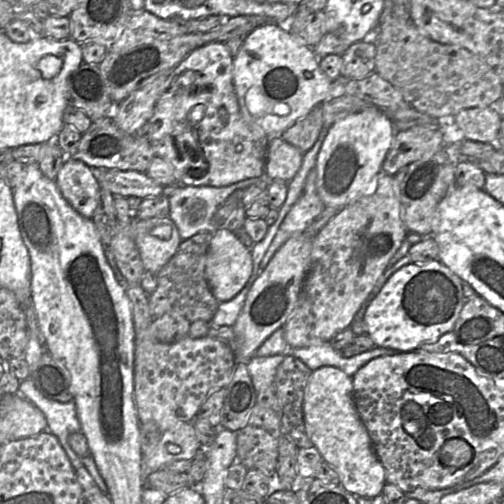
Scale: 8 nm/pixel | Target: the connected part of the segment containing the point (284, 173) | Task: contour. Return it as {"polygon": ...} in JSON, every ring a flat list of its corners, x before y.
{"polygon":[[270,137,265,163,265,179,289,182,299,171,304,154,279,137]]}

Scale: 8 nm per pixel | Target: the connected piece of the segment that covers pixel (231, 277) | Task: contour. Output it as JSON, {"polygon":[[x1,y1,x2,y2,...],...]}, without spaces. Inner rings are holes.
{"polygon":[[217,228,212,233,205,265,206,278,215,298,219,302,234,298,251,273,251,249,245,247,233,232]]}

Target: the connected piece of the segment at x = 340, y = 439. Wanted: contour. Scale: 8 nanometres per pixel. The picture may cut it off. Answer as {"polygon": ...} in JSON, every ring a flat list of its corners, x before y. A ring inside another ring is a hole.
{"polygon":[[322,366,313,370,304,390,303,415,306,434,322,457,338,474,346,491,356,497,373,497,382,494,386,483,385,470,377,457,369,431,362,420,353,398,352,377,334,366]]}

